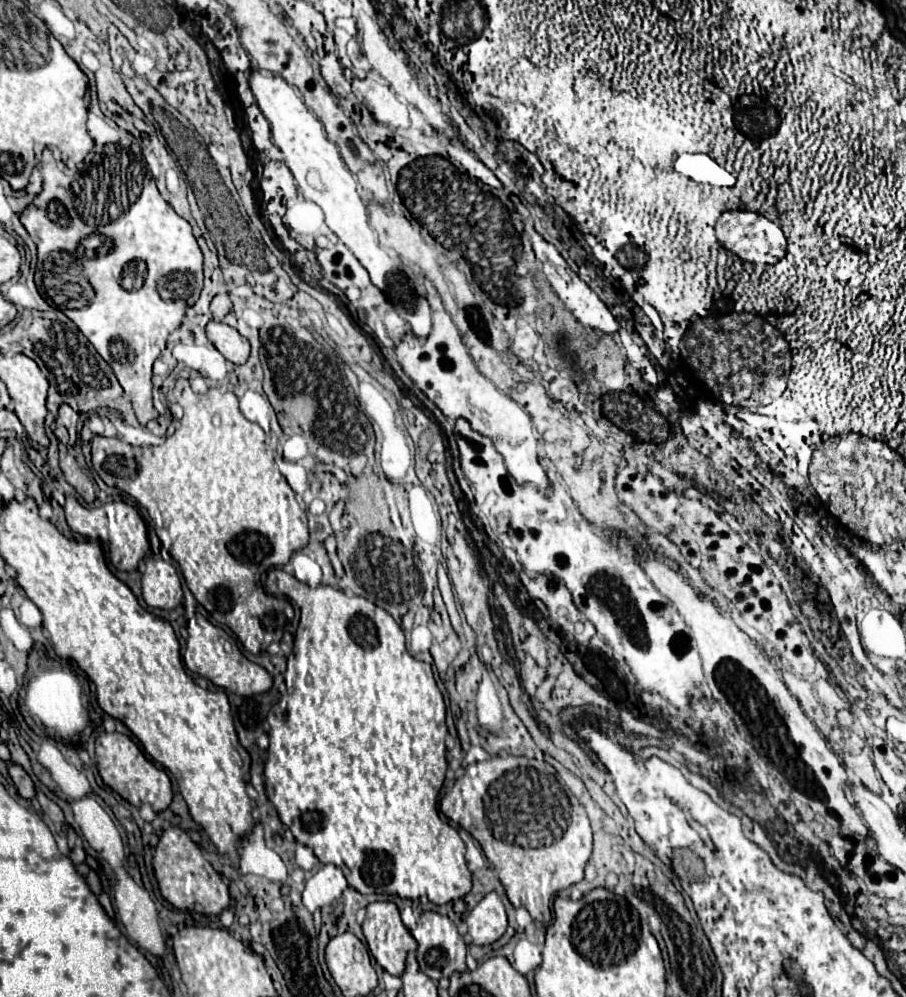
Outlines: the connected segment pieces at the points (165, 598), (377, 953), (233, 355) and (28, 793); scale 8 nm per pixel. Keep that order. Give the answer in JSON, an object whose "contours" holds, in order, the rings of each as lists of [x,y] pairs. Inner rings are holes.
{"contours":[[[[161,558],[147,560],[141,586],[143,586],[143,598],[151,608],[171,610],[183,598],[177,570]]],[[[393,902],[369,904],[363,934],[377,964],[393,976],[403,976],[405,958],[417,950],[417,944],[403,926],[397,906]]],[[[209,322],[207,324],[207,338],[213,342],[213,346],[233,364],[245,364],[249,358],[249,342],[243,338],[235,328],[221,324],[221,322]]],[[[9,766],[9,776],[11,776],[13,784],[17,786],[19,796],[23,796],[27,800],[35,798],[35,784],[33,784],[33,780],[27,776],[27,772],[21,766]]]]}

